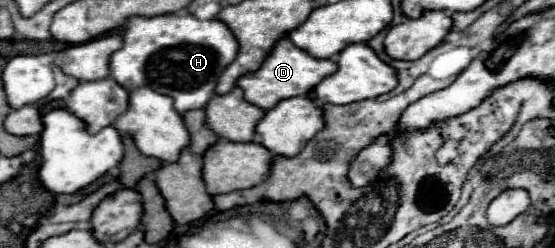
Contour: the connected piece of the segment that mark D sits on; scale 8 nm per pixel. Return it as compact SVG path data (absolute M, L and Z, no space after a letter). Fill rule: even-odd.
M283 37L273 45L271 53L265 57L263 65L257 71L251 71L251 73L245 73L243 77L239 77L237 87L243 89L245 101L267 111L267 109L273 109L281 99L307 95L315 85L319 85L319 81L323 81L323 77L327 77L331 73L335 73L335 61L315 59L309 53L305 53L303 49L295 47L289 37Z

